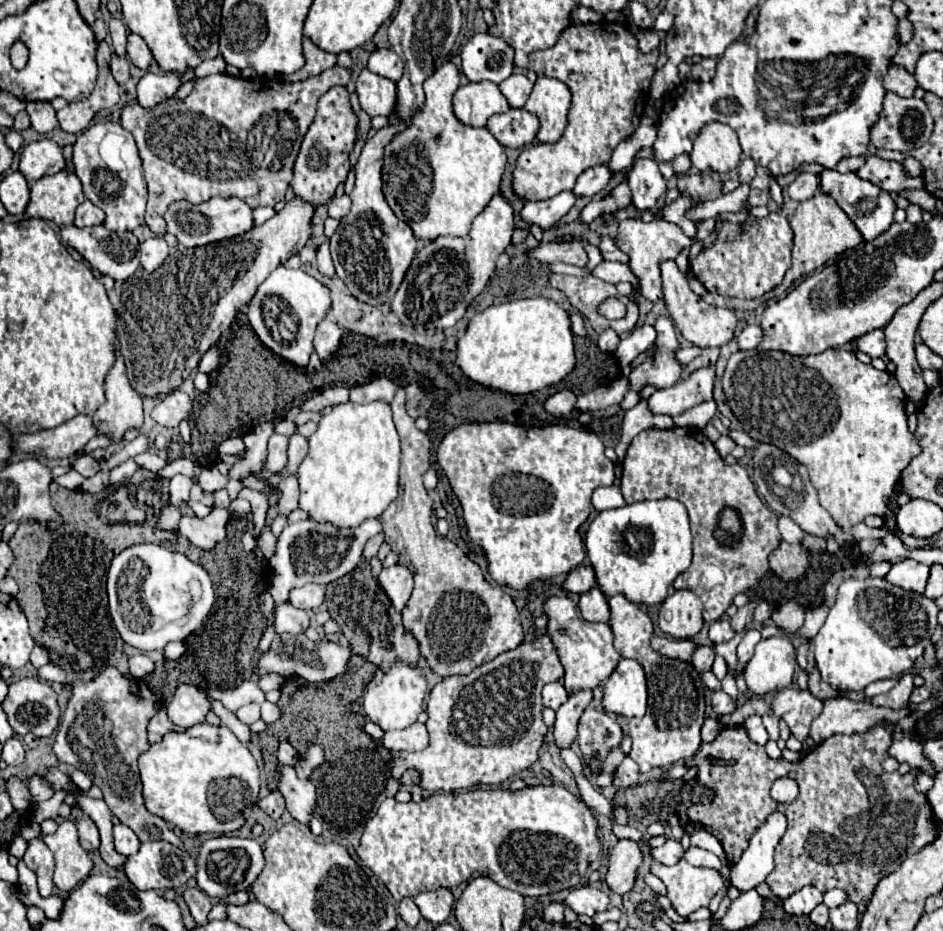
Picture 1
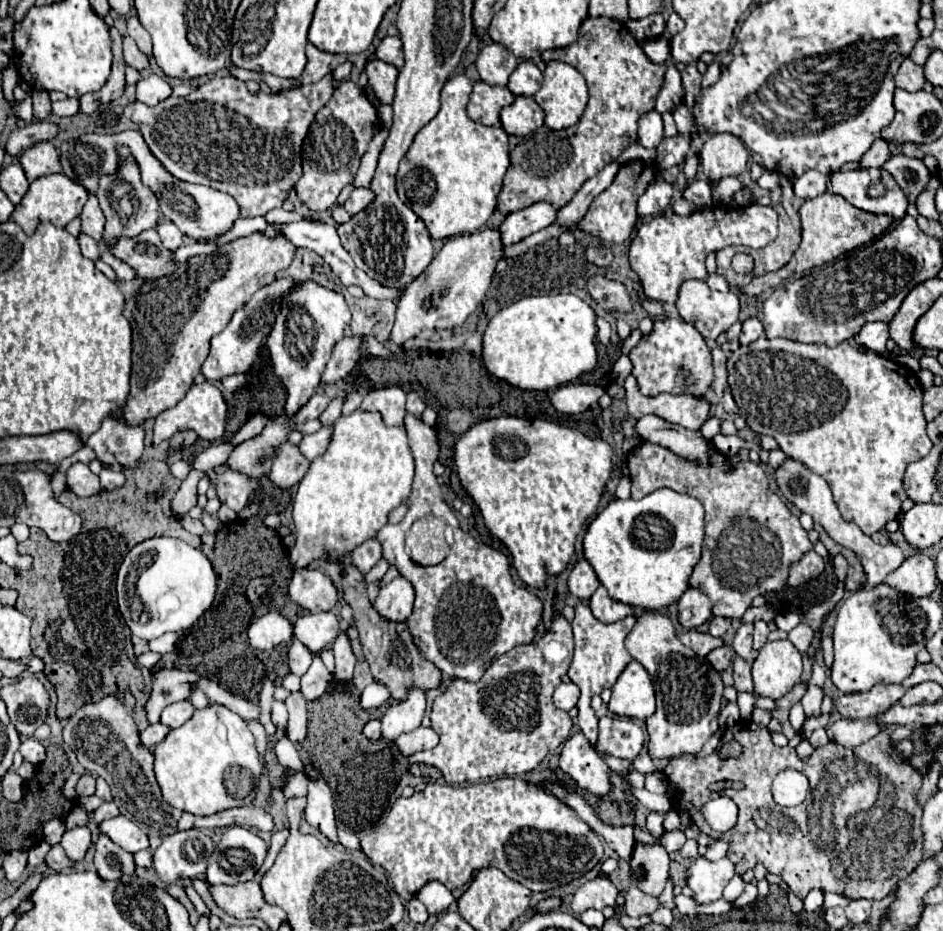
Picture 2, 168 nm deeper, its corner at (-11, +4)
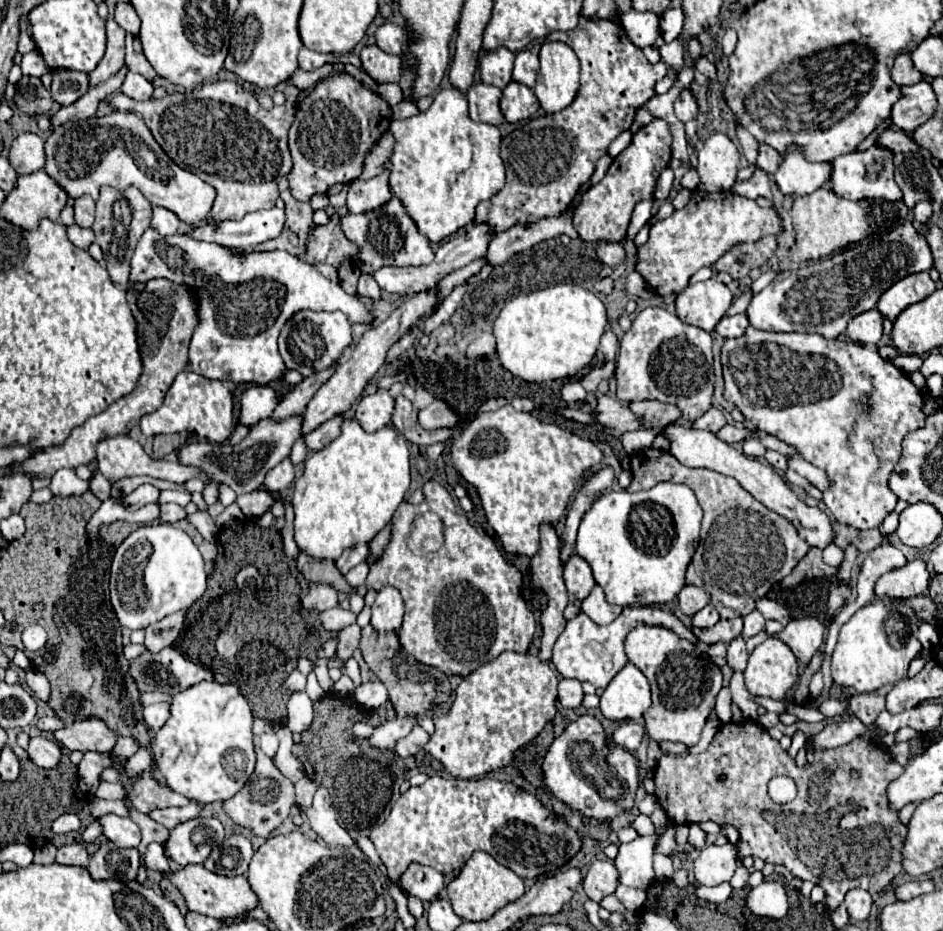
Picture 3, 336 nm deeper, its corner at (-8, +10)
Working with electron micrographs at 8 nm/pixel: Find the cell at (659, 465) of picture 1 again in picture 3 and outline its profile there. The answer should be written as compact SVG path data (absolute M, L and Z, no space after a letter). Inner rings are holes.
M654 447L640 449L630 457L630 473L630 493L650 489L660 481L670 479L674 483L688 485L694 491L700 507L704 509L700 533L702 545L698 545L688 565L686 583L702 587L710 595L712 603L720 603L724 609L734 611L736 615L748 615L756 607L756 601L762 599L774 583L782 581L810 549L810 545L798 535L798 529L792 525L792 521L766 509L732 477L710 469L686 467L668 451ZM734 519L736 529L732 533L732 529L728 529L728 523L732 525Z

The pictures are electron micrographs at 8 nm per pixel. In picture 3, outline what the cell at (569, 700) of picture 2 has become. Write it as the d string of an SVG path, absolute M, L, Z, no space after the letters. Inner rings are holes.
M560 679L558 701L562 707L576 709L576 707L580 707L582 697L584 697L584 691L582 691L582 683L578 679Z

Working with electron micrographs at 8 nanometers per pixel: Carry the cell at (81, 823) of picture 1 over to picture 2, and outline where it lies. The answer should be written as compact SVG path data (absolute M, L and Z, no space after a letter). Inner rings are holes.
M99 835L95 845L95 867L101 879L119 879L121 875L133 875L135 863L133 853L127 853L115 845L109 837Z

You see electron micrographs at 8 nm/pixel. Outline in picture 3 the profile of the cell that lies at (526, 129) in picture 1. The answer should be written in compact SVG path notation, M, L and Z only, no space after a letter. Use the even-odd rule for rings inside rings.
M512 81L502 93L500 109L508 123L518 123L518 121L530 119L540 109L540 105L530 87Z

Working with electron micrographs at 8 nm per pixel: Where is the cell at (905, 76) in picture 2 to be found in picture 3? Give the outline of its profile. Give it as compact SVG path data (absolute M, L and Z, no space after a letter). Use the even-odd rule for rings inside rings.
M902 53L902 55L896 57L894 67L892 67L890 73L892 73L894 83L900 85L900 87L902 85L914 85L914 83L918 83L922 79L922 73L914 67L914 63L912 63L908 53Z

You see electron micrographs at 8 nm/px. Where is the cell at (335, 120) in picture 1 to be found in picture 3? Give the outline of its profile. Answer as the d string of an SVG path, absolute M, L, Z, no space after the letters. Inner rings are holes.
M348 73L322 79L298 105L296 119L288 133L294 169L286 179L290 183L292 197L298 201L310 201L316 193L328 193L336 183L358 179L366 153L372 149L376 139L388 131L390 123L392 111L388 103Z

